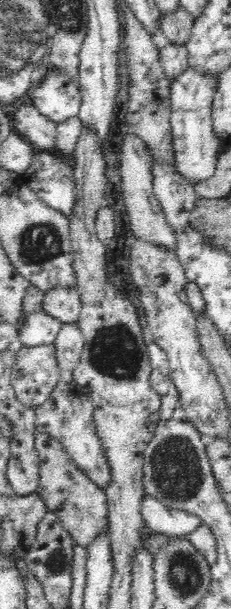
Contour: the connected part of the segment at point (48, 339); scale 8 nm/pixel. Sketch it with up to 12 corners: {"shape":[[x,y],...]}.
{"shape":[[33,313],[20,327],[23,346],[52,345],[64,324]]}

